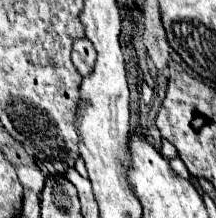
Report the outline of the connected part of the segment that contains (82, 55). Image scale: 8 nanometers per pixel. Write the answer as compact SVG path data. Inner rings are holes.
M81 38L79 42L75 42L73 52L71 52L71 60L81 76L89 76L89 72L93 70L93 64L95 64L93 44L87 38Z

